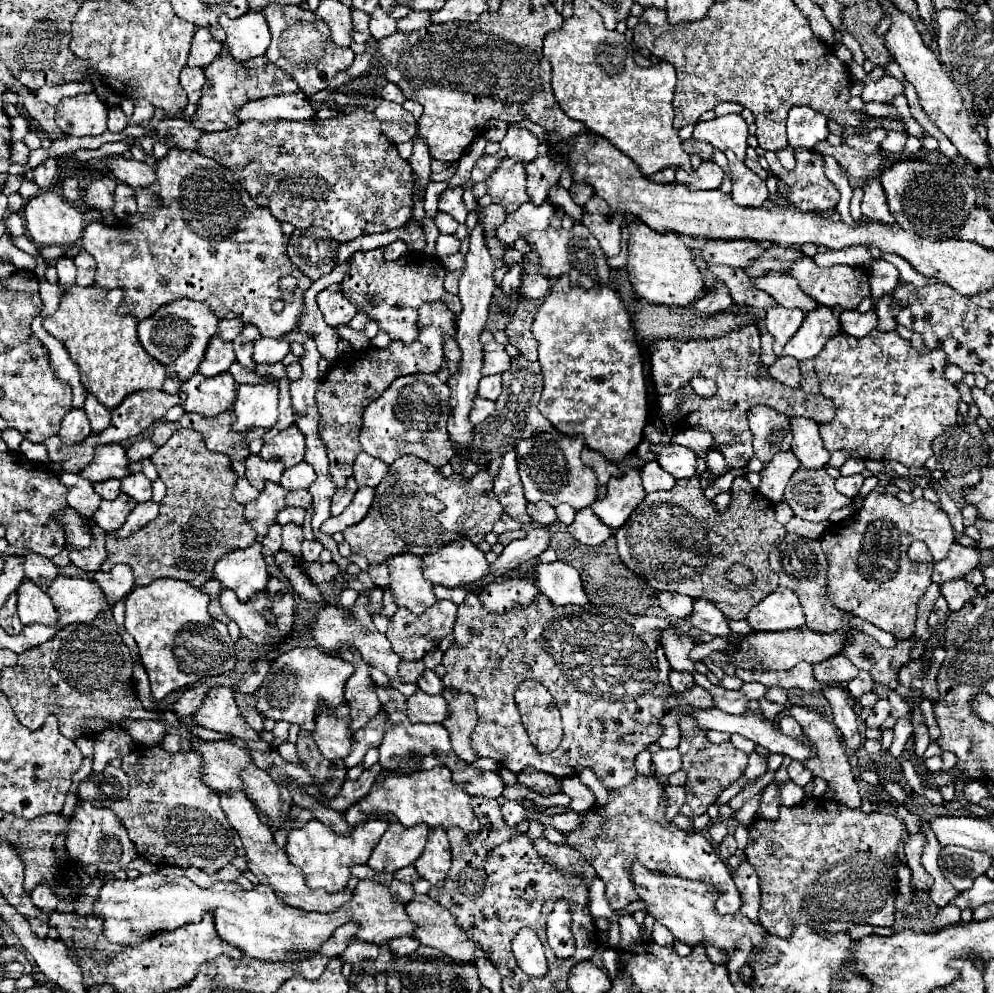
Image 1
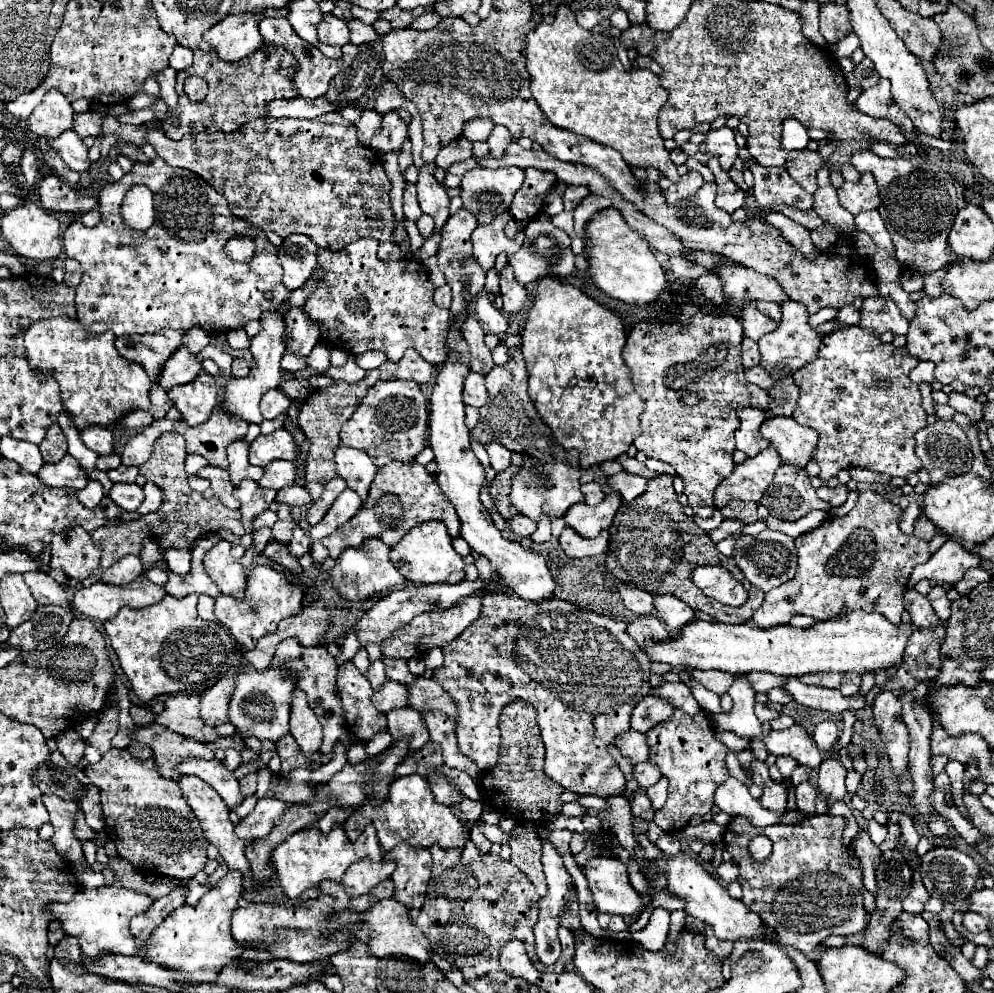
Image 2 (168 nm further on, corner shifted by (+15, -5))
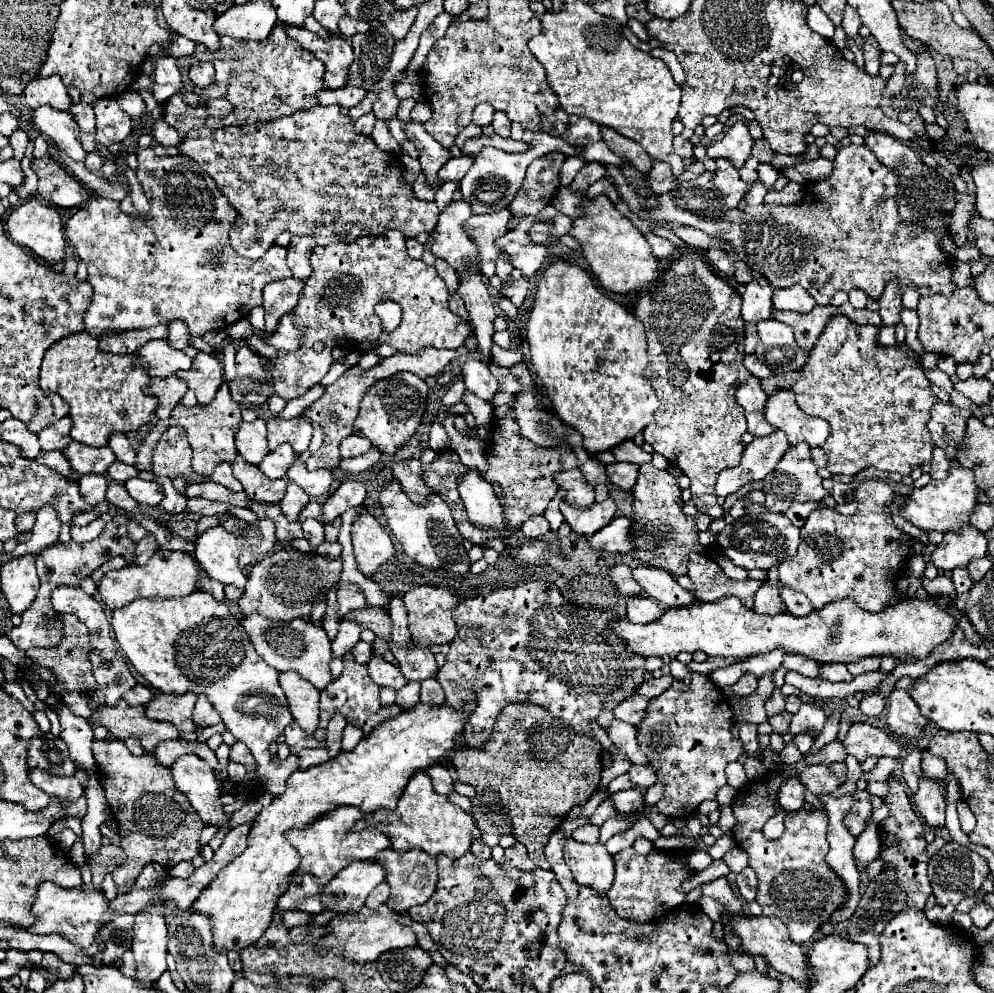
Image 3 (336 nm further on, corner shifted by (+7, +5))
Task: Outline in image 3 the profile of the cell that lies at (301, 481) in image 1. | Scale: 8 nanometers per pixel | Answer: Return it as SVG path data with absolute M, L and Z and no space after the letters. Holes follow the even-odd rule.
M282 444L274 452L268 452L258 468L268 478L276 480L276 478L284 478L286 476L286 470L294 464L294 460L296 460L296 452L292 452L292 446L290 444Z

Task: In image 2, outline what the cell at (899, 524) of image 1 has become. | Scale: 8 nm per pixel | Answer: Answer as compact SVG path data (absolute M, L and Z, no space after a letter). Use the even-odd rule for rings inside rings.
M860 490L856 506L846 516L826 518L818 528L794 540L798 550L796 576L766 594L750 624L758 628L788 624L796 614L828 620L856 608L880 612L892 624L900 624L904 612L902 594L908 586L910 572L932 556L926 540L900 532L900 516L902 510L876 490Z

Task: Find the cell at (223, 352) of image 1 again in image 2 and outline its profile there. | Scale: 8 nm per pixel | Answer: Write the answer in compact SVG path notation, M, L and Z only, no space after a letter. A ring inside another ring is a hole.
M180 346L180 350L174 350L168 362L164 362L164 368L158 376L158 384L164 390L170 390L174 386L192 382L200 370L202 370L202 364L196 360L196 356L188 354L184 346Z

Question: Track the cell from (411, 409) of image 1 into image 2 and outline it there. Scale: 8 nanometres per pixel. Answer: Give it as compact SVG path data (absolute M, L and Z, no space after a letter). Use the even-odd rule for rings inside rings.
M412 380L376 382L364 396L362 406L358 406L352 418L342 426L340 438L348 446L364 450L376 466L384 466L392 460L408 464L426 446L424 444L426 420L428 420L426 406L428 404L420 386Z

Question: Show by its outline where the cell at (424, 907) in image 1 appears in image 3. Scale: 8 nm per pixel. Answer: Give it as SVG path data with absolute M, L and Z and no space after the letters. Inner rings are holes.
M380 904L380 908L372 910L364 906L360 912L348 912L348 914L338 914L330 924L328 924L328 934L320 940L320 946L324 950L344 946L344 956L354 960L354 962L370 962L376 960L382 952L394 950L394 948L414 948L418 946L416 932L400 922L400 916L396 910L388 908L388 904Z

